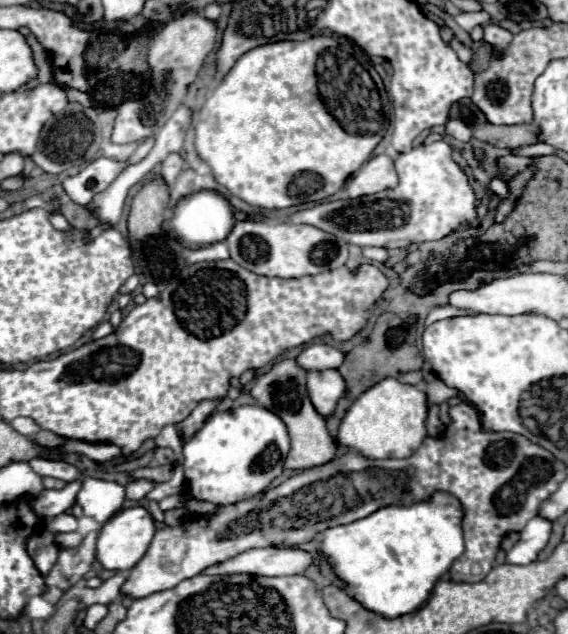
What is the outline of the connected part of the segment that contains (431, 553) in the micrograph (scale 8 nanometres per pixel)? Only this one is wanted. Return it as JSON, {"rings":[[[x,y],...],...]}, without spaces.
{"rings":[[[433,492],[427,500],[411,506],[383,506],[369,518],[325,530],[321,552],[347,582],[351,596],[385,618],[397,618],[417,610],[453,560],[463,554],[461,522],[461,502],[449,492]]]}

